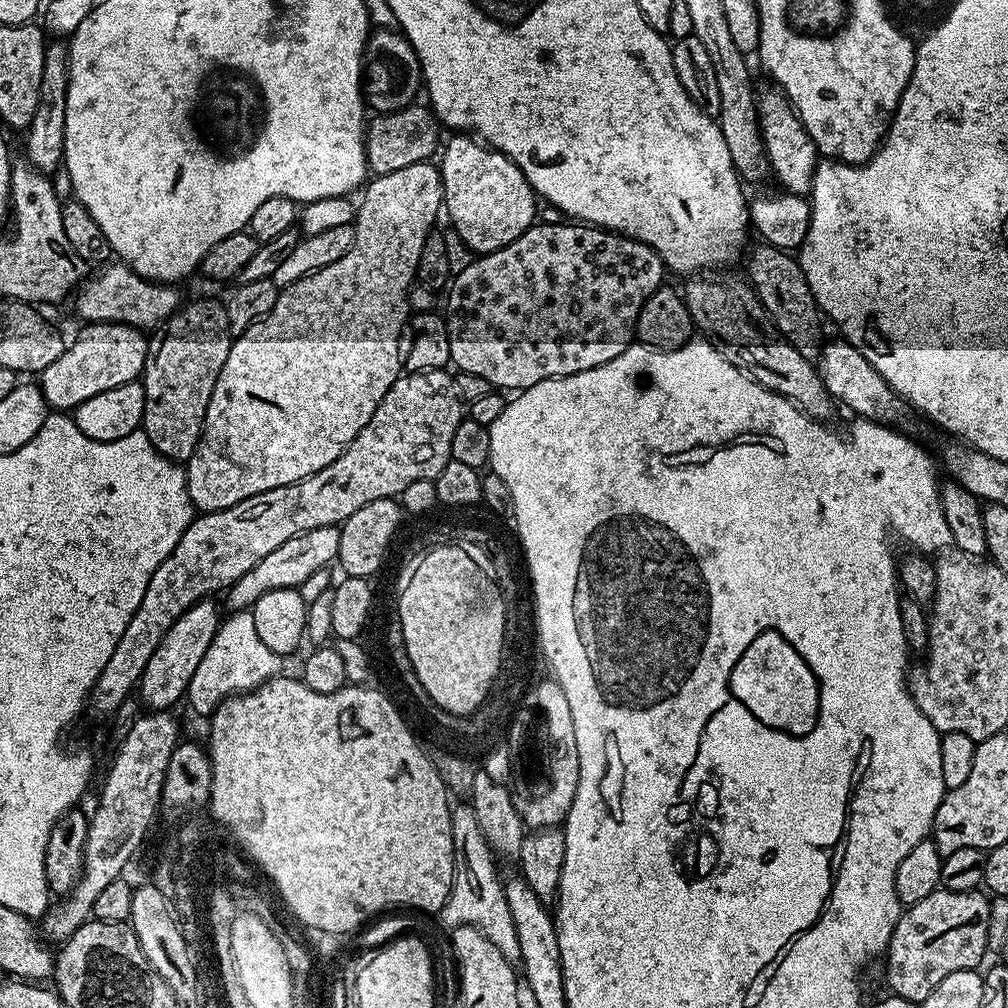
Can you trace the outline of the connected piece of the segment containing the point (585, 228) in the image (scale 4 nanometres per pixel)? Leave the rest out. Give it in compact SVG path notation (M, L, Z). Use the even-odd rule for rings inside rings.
M537 222L510 246L477 255L466 270L451 277L446 292L450 361L461 372L486 378L496 390L523 390L543 380L594 370L634 343L638 314L646 298L665 283L664 276L660 255L628 236L579 222Z

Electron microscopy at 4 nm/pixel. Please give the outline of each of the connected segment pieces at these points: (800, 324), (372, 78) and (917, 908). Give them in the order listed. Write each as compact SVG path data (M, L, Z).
M763 242L757 244L757 248L753 252L751 249L746 256L748 283L755 290L766 314L771 318L774 327L782 334L782 338L786 338L786 342L790 342L790 346L794 346L798 354L802 354L802 358L813 362L819 361L822 347L822 335L820 336L822 313L802 274L799 259L795 255L787 256L784 248L774 248Z
M375 29L365 44L364 60L367 72L362 91L371 111L379 115L389 114L407 108L415 101L414 96L422 84L420 61L401 33L393 29Z
M939 887L922 902L907 905L886 949L891 995L901 996L917 1006L942 982L958 970L976 970L988 952L986 929L990 926L990 900L983 891L951 892Z

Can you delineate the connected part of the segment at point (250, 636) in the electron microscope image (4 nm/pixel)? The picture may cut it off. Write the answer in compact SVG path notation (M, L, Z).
M232 612L221 621L214 640L207 647L202 661L198 662L185 692L186 704L189 704L194 713L204 718L209 717L216 711L221 700L252 691L269 678L279 675L282 670L280 664L282 658L263 645L262 638L255 629L252 612Z

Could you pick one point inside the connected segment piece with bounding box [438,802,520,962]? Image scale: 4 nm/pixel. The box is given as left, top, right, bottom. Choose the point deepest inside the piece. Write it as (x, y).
(477, 898)

